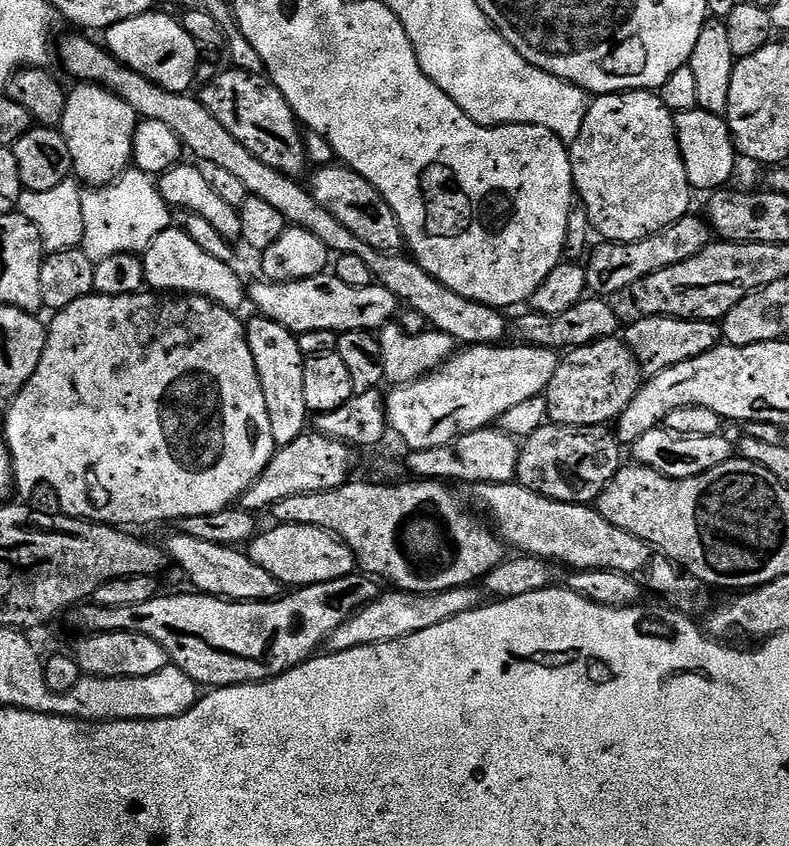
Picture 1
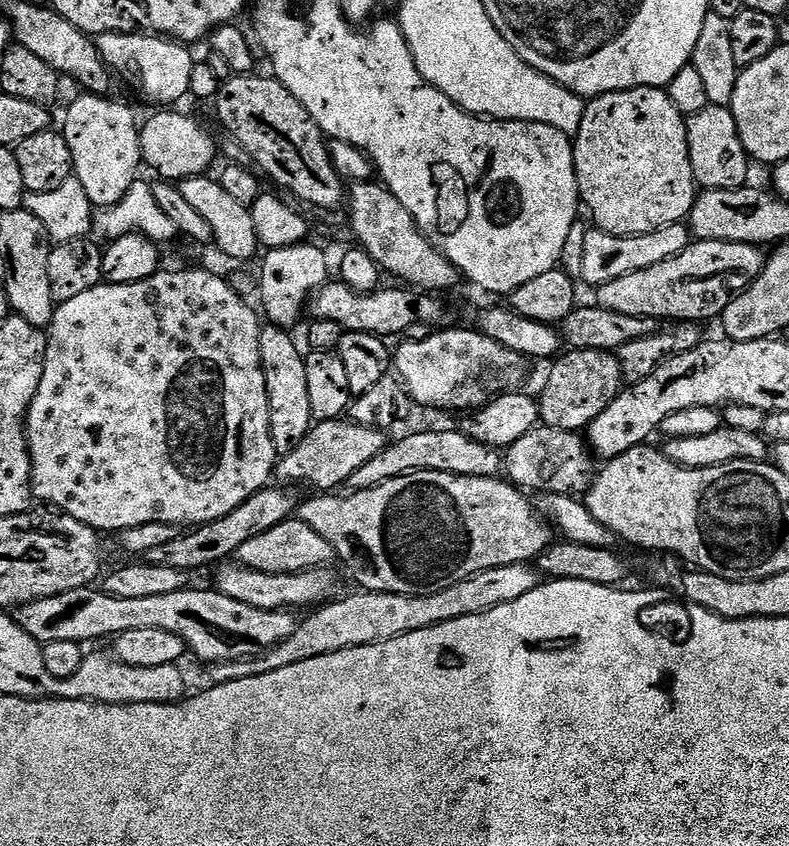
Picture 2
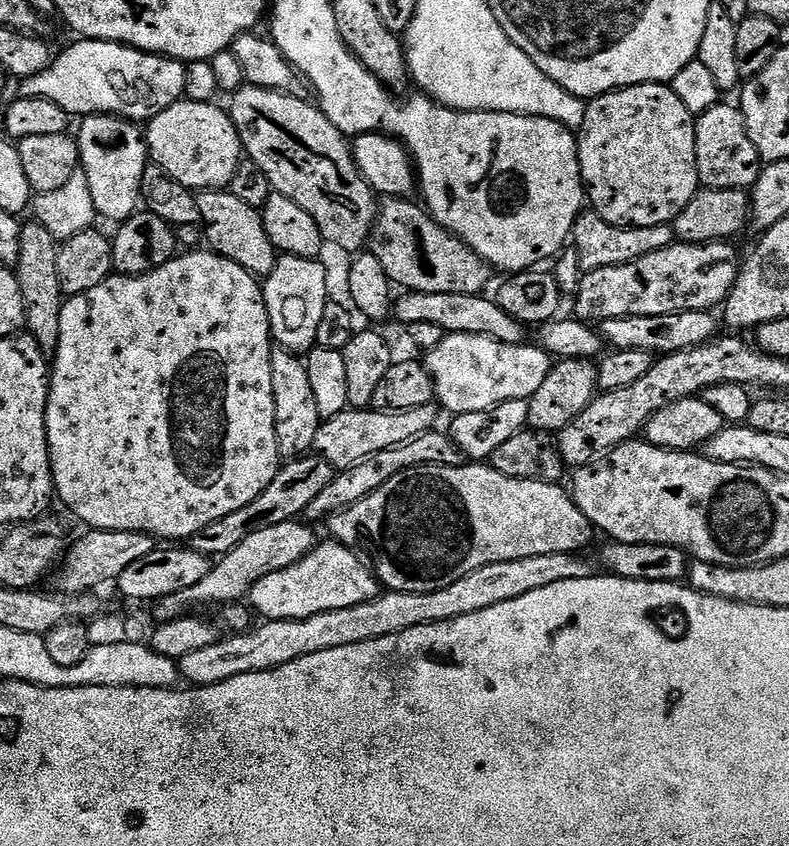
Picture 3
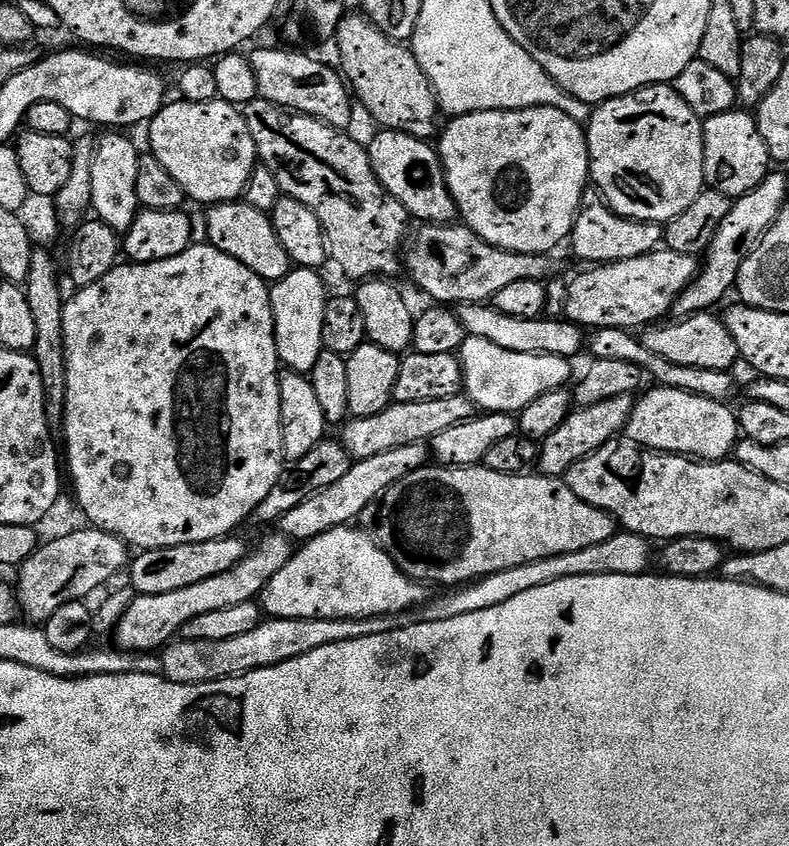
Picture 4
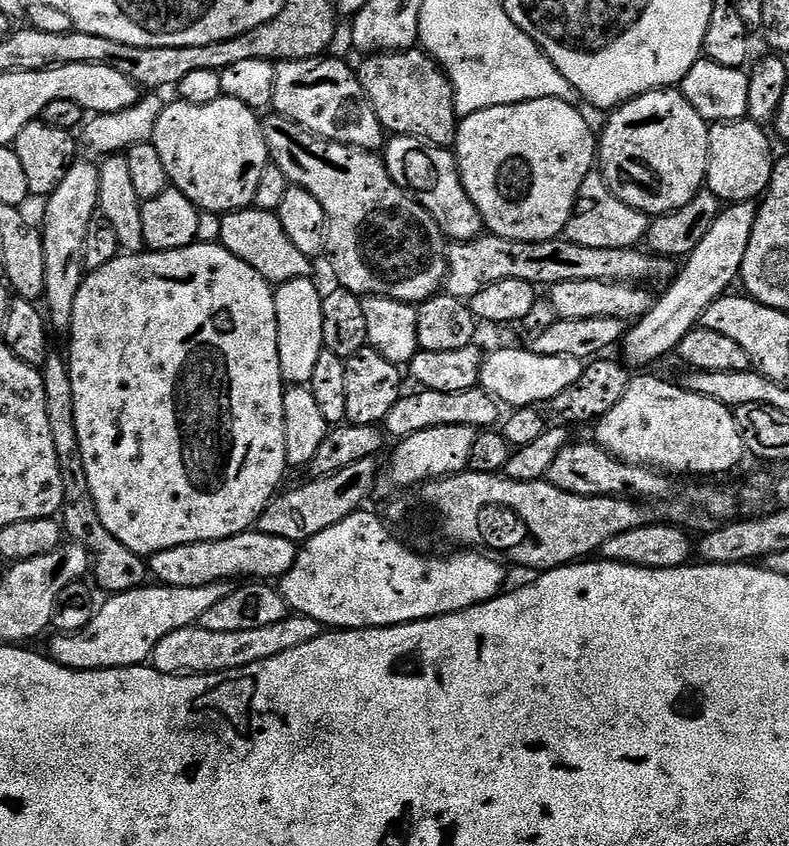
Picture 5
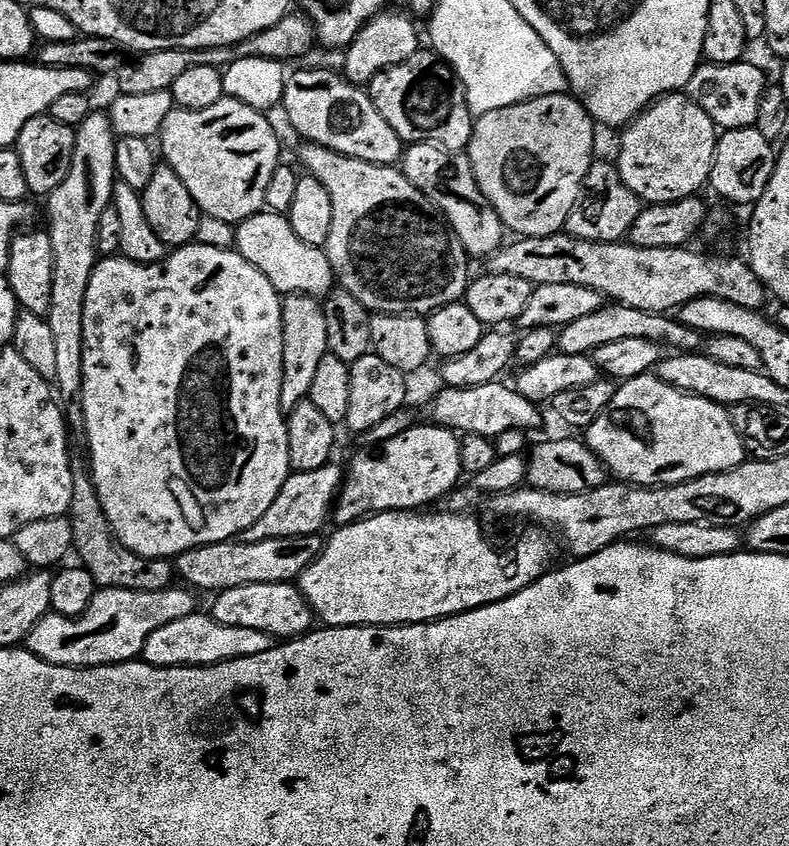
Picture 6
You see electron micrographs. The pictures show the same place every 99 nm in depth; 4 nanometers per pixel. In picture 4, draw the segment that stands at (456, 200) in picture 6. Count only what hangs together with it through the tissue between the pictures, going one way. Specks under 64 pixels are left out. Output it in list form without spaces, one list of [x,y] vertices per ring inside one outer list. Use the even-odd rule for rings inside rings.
[[[377,131],[372,141],[367,141],[370,166],[378,182],[408,211],[413,221],[429,224],[452,224],[457,219],[456,203],[444,177],[444,164],[439,151],[429,141],[419,140],[405,132]]]

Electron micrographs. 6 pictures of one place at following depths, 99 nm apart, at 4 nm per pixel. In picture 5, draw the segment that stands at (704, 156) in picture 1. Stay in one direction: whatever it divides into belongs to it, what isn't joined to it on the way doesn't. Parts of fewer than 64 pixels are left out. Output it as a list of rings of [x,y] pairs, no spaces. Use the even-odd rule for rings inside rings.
[[[745,118],[725,124],[714,124],[708,129],[707,191],[713,192],[722,202],[741,204],[743,200],[755,201],[768,191],[772,180],[772,144],[763,127]]]

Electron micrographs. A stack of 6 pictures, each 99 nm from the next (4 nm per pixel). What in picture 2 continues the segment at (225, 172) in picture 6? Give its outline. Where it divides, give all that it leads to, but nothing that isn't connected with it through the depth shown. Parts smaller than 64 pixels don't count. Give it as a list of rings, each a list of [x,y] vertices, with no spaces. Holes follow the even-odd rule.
[[[160,110],[157,116],[152,116],[148,121],[143,121],[140,128],[140,154],[145,165],[148,164],[157,172],[157,177],[163,178],[168,182],[179,182],[188,180],[192,176],[202,176],[209,171],[208,167],[216,160],[218,156],[218,144],[212,141],[212,136],[195,120],[192,116],[183,116],[180,110]]]

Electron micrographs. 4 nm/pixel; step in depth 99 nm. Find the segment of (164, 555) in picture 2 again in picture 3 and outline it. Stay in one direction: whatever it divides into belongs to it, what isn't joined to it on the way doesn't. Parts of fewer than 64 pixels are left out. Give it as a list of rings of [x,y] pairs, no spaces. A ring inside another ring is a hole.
[[[315,454],[287,461],[274,482],[270,482],[270,486],[266,486],[266,490],[262,490],[262,494],[258,494],[254,502],[242,506],[242,510],[234,510],[234,514],[226,514],[226,518],[218,518],[218,522],[210,522],[210,526],[191,537],[190,546],[198,554],[209,558],[225,556],[230,550],[234,550],[234,546],[238,546],[238,542],[250,538],[250,534],[257,530],[266,530],[266,526],[278,526],[287,520],[303,517],[306,506],[310,506],[310,502],[314,502],[314,498],[318,498],[318,494],[322,494],[326,486],[330,486],[337,474],[337,469]]]

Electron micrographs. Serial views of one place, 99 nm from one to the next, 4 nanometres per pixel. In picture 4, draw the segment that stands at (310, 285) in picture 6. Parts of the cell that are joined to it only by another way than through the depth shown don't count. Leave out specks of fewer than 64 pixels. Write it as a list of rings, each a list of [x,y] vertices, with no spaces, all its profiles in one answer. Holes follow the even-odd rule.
[[[243,202],[230,204],[214,204],[206,212],[209,224],[208,243],[222,250],[222,254],[230,254],[230,258],[238,258],[246,270],[254,270],[264,280],[275,282],[286,278],[294,265],[290,254],[286,254],[282,242],[278,242],[278,234],[274,234],[272,217],[262,210],[254,210],[254,206]]]

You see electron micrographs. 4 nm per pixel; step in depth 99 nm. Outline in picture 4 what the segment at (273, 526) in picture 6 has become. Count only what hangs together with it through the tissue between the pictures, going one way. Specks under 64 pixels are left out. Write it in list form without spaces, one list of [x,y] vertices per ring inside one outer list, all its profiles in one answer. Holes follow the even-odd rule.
[[[423,443],[402,446],[386,454],[374,454],[374,458],[355,461],[343,476],[342,482],[334,482],[334,486],[326,486],[326,490],[315,492],[313,496],[306,498],[306,502],[294,506],[294,510],[286,510],[286,514],[278,522],[279,535],[286,536],[293,542],[307,542],[318,538],[318,534],[326,534],[326,530],[351,525],[359,521],[364,511],[371,504],[377,503],[384,491],[394,486],[394,482],[398,482],[407,472],[425,467],[429,460],[429,445]]]

